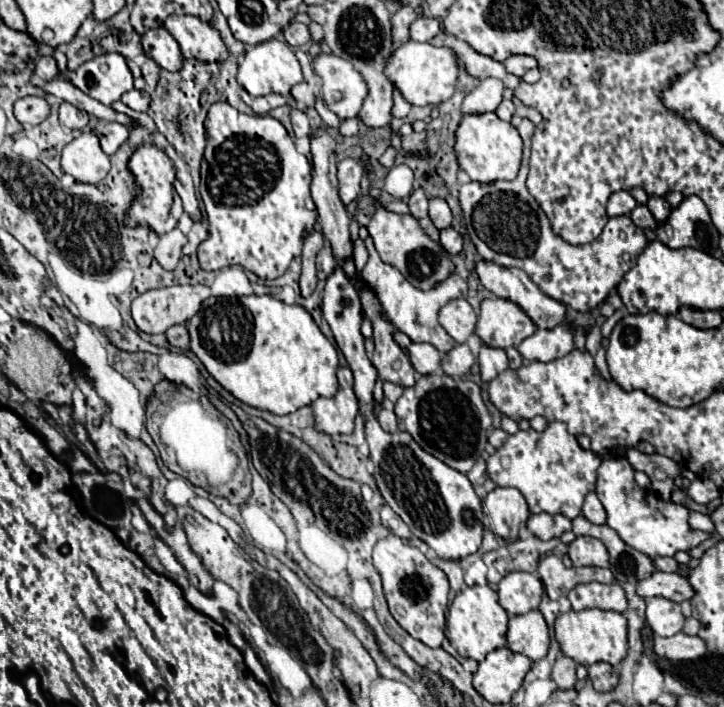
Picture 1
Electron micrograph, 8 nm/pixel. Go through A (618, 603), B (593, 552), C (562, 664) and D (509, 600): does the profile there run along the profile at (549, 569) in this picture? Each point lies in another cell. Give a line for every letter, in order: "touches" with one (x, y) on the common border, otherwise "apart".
A: touches (590, 581)
B: touches (591, 566)
C: apart
D: touches (541, 581)

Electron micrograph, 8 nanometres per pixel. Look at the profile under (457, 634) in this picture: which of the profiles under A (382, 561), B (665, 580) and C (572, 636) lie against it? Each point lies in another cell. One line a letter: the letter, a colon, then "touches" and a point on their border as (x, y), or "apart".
A: touches (445, 627)
B: apart
C: apart

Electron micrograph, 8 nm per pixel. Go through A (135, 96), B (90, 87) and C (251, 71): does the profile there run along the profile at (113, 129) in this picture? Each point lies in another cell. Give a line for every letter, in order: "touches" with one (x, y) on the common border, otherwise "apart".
A: apart
B: apart
C: apart

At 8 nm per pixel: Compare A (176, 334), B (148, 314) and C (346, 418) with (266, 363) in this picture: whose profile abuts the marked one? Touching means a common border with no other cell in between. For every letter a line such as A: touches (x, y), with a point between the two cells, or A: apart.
A: touches (189, 337)
B: touches (198, 310)
C: touches (337, 389)

